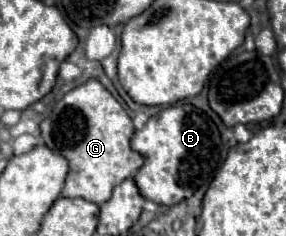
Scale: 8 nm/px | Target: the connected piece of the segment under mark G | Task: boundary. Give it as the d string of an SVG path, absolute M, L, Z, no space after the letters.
M87 80L67 92L41 122L41 138L45 144L53 152L65 156L71 164L63 196L79 196L99 206L105 204L111 198L113 188L123 180L133 178L143 166L143 156L129 146L133 132L131 118L99 80Z

